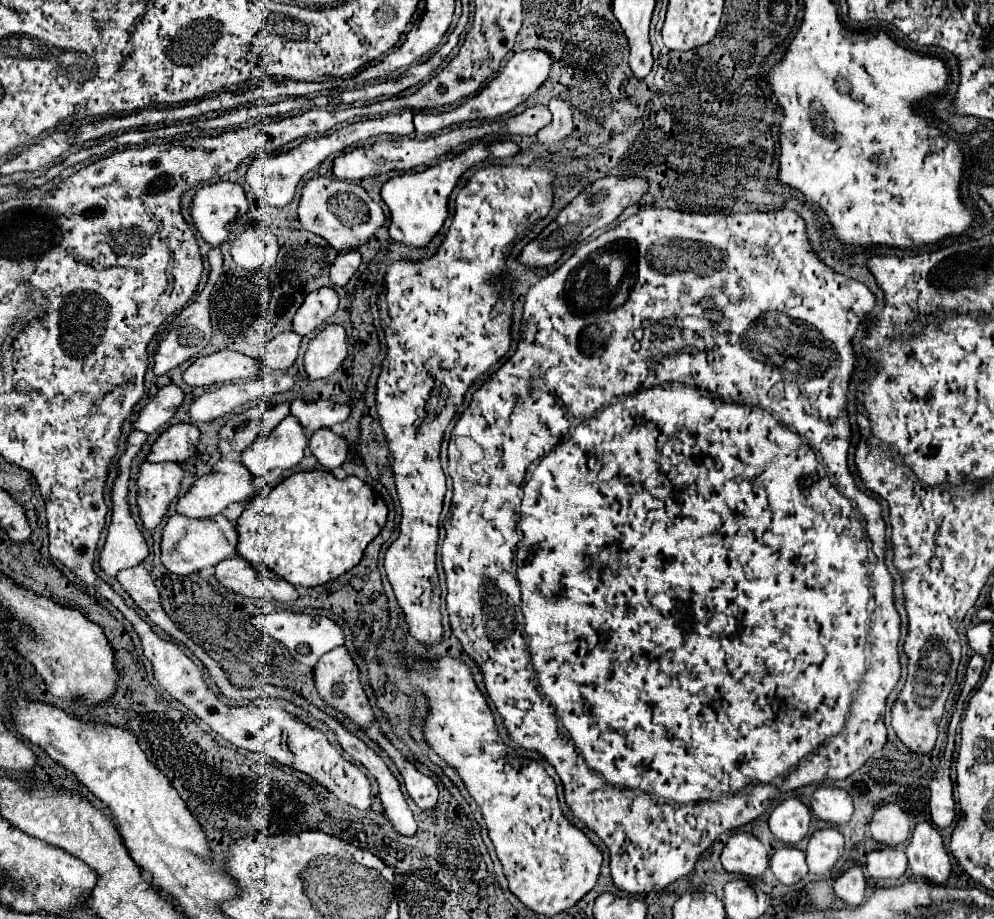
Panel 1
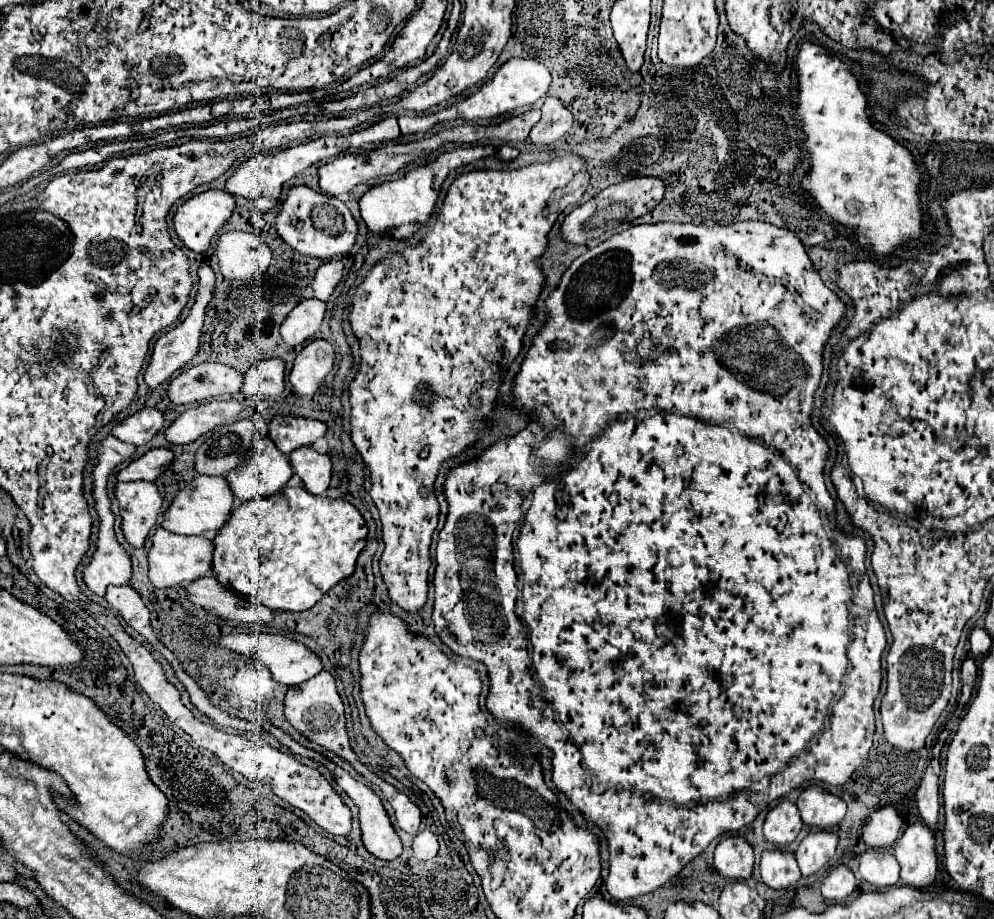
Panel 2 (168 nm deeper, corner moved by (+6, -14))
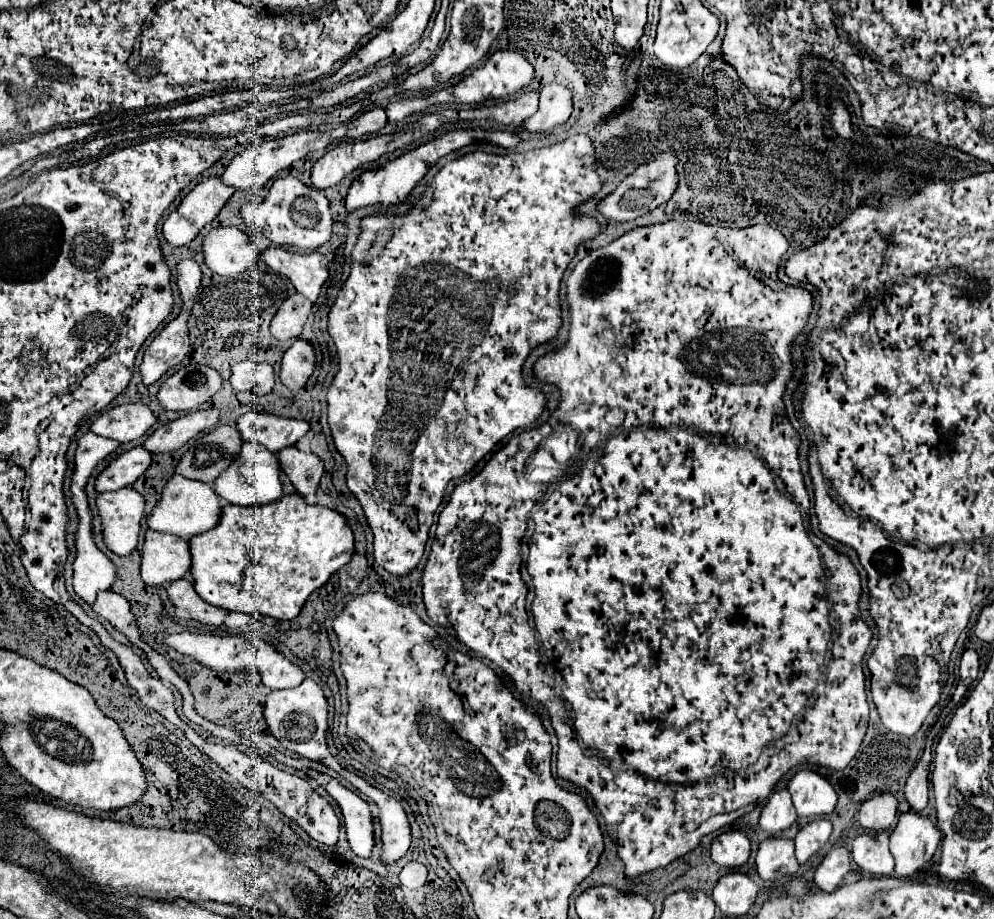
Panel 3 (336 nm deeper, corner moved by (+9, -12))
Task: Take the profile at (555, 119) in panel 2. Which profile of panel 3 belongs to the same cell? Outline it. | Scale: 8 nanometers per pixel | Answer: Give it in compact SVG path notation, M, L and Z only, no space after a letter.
M546 84L540 90L540 108L534 116L524 120L528 132L550 132L552 128L564 124L572 112L570 90L560 84Z

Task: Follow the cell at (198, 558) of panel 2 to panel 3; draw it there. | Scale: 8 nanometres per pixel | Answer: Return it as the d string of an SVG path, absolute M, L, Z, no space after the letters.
M154 530L146 532L140 574L148 586L160 586L186 578L190 564L192 556L186 538Z

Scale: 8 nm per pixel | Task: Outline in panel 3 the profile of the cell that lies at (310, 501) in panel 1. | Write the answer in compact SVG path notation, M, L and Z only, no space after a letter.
M294 492L266 506L224 506L220 522L212 530L190 538L190 552L194 588L206 602L230 612L256 612L278 620L292 620L300 614L308 596L350 562L354 534L344 514L308 504Z

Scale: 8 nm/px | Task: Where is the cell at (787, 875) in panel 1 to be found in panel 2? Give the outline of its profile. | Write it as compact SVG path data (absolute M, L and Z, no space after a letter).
M779 848L763 852L759 866L761 866L761 878L769 888L787 888L791 884L797 884L801 878L795 854Z

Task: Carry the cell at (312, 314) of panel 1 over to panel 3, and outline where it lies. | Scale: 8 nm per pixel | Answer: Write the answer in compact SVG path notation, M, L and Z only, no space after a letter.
M294 294L286 298L270 322L272 336L280 342L298 338L310 312L312 312L312 302L306 296Z

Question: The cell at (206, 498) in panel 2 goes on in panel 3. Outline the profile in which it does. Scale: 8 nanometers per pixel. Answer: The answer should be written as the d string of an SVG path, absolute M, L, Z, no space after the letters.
M176 474L174 480L166 484L162 498L152 510L152 516L148 518L148 526L156 532L168 532L168 534L176 534L182 538L192 538L196 534L212 530L220 520L220 512L222 512L220 496L214 492L210 484Z

